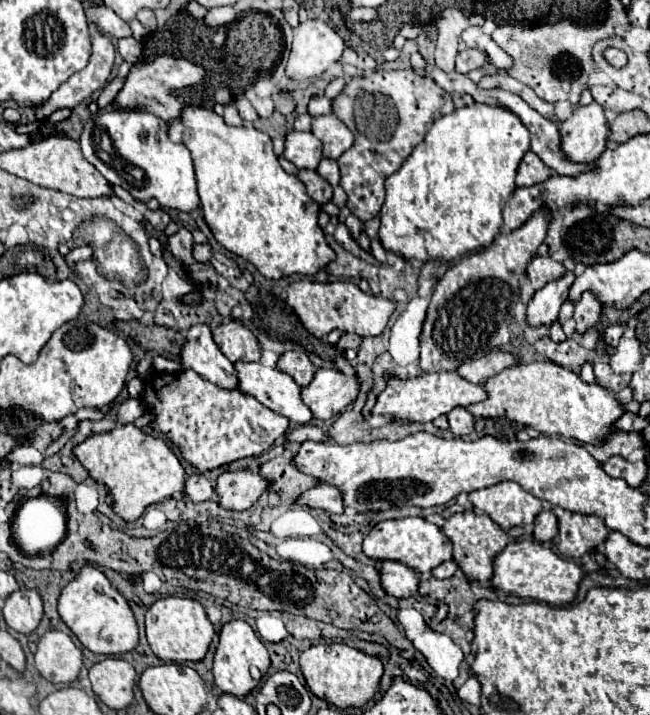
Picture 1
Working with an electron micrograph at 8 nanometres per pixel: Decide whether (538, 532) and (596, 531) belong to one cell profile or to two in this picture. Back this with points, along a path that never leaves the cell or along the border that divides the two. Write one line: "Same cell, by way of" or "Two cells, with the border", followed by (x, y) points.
Two cells, with the border (550, 508), (553, 510), (553, 513), (555, 513), (555, 515), (557, 516), (559, 522), (559, 534), (555, 542)

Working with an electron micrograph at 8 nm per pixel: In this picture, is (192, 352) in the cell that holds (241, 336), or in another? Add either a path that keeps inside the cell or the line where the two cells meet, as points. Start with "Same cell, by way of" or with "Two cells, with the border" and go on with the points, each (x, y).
Two cells, with the border (212, 327), (213, 341), (223, 352), (223, 355), (235, 364)

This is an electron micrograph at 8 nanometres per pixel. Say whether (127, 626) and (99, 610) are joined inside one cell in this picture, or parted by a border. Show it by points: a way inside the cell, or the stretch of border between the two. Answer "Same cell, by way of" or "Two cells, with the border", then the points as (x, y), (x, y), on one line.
Same cell, by way of (113, 616)

